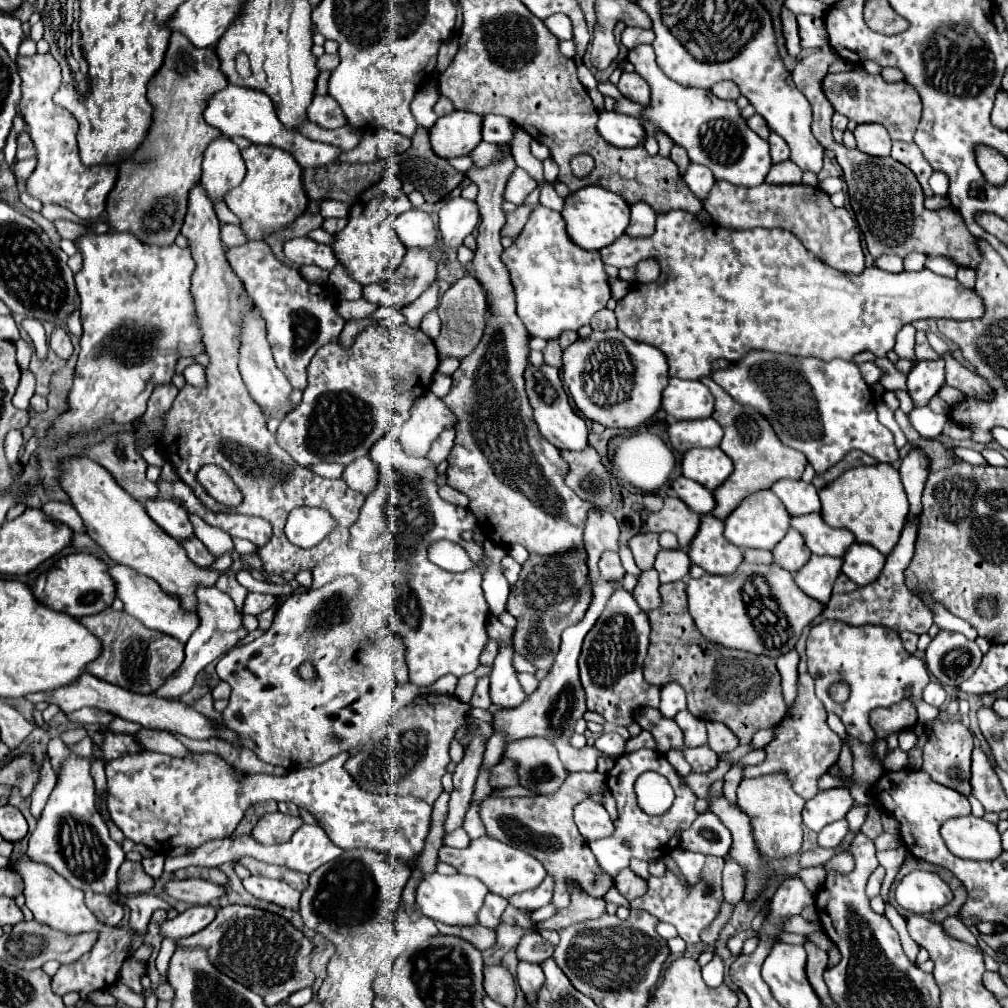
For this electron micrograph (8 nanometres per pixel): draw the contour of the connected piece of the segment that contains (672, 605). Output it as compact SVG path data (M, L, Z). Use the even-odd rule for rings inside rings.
M682 580L662 584L660 592L662 608L648 612L652 634L644 662L644 678L654 686L662 686L670 680L682 684L688 694L688 710L702 720L726 724L740 738L740 744L750 744L760 728L778 726L788 706L782 698L776 660L706 640L702 632L696 630L688 612L686 584Z

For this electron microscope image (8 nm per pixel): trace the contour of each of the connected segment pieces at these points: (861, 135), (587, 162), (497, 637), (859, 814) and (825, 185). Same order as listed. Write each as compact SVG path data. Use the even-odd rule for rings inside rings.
M858 124L854 130L856 148L870 156L890 156L890 134L882 124Z
M580 154L574 156L571 161L572 174L576 178L586 178L586 174L590 174L594 170L594 160L588 154Z
M490 616L490 624L486 624L488 626L488 636L496 642L496 644L500 644L500 642L504 642L504 644L512 644L512 634L514 634L514 630L512 628L506 628L504 624L500 624L498 622L498 618L494 618L494 616Z
M868 804L854 806L854 808L848 812L848 816L846 816L846 820L848 820L848 824L850 824L850 830L858 830L858 828L864 824L866 814L868 814Z
M828 177L819 182L818 188L831 196L842 190L843 180L839 177Z

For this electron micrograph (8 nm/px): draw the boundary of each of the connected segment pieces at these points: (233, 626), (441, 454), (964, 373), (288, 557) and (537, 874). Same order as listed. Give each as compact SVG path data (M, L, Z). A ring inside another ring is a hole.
M198 588L196 596L200 600L200 606L198 606L200 626L194 630L194 634L186 642L186 658L182 662L182 668L178 668L178 672L174 672L174 676L170 676L170 680L166 680L166 684L162 684L162 688L158 692L154 692L160 698L178 698L184 692L188 692L192 688L192 684L194 684L196 674L202 668L206 668L212 660L226 654L230 648L234 648L240 640L244 640L250 634L244 628L242 614L236 610L230 596L226 596L218 588Z
M446 428L446 430L434 440L434 444L432 444L430 452L428 452L430 460L438 466L440 462L444 462L444 460L448 458L452 446L454 446L454 428Z
M945 355L946 360L946 384L958 388L964 396L980 396L980 398L990 398L990 388L988 384L976 376L976 372L964 368L958 364L952 356Z
M200 186L190 192L190 204L184 218L182 234L190 240L190 250L196 260L196 270L192 276L192 296L196 300L206 354L210 358L210 366L206 368L208 386L192 388L190 384L186 384L178 392L172 410L166 414L166 428L162 438L158 440L158 450L164 456L168 452L168 462L176 466L180 480L188 484L202 500L202 504L206 504L210 510L250 514L264 518L274 526L272 540L258 550L262 568L268 574L282 576L282 572L298 574L302 570L314 570L322 562L324 554L322 550L302 550L288 542L284 534L284 524L290 510L298 506L318 506L328 510L338 526L350 526L356 522L366 496L350 490L342 478L326 480L314 474L310 468L294 464L290 454L278 446L276 436L266 428L266 418L262 416L260 406L254 404L254 400L250 398L250 392L238 372L238 312L242 312L244 304L238 300L238 292L242 290L242 282L230 270L224 258L220 222L210 208L210 200L202 196ZM206 464L216 464L230 474L232 482L244 496L236 508L228 508L208 496L206 488L196 480L198 470Z
M482 836L478 840L472 840L470 846L466 846L464 850L450 848L450 846L442 846L440 852L438 852L438 858L442 862L454 866L460 874L476 876L478 880L482 880L486 884L486 888L492 894L500 894L504 898L512 898L516 894L534 890L546 878L544 866L534 856L530 856L528 852L524 852L520 848L514 848L514 846L504 844L500 840L494 840L490 836Z

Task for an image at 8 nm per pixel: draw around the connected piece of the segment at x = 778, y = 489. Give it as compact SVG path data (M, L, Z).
M778 480L776 484L772 484L770 490L782 500L790 516L820 512L818 492L804 480Z

